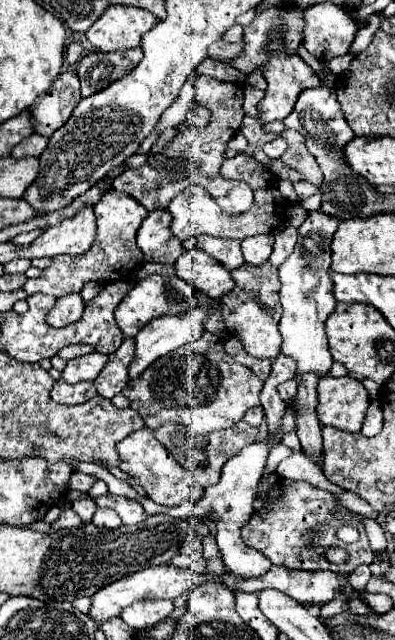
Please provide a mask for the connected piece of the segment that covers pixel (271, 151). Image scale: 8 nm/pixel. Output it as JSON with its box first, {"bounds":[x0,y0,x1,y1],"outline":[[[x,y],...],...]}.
{"bounds":[262,137,286,159],"outline":[[[276,137],[274,141],[266,143],[262,149],[264,149],[264,153],[266,153],[270,159],[278,159],[278,157],[286,151],[286,141],[284,141],[282,137]]]}

